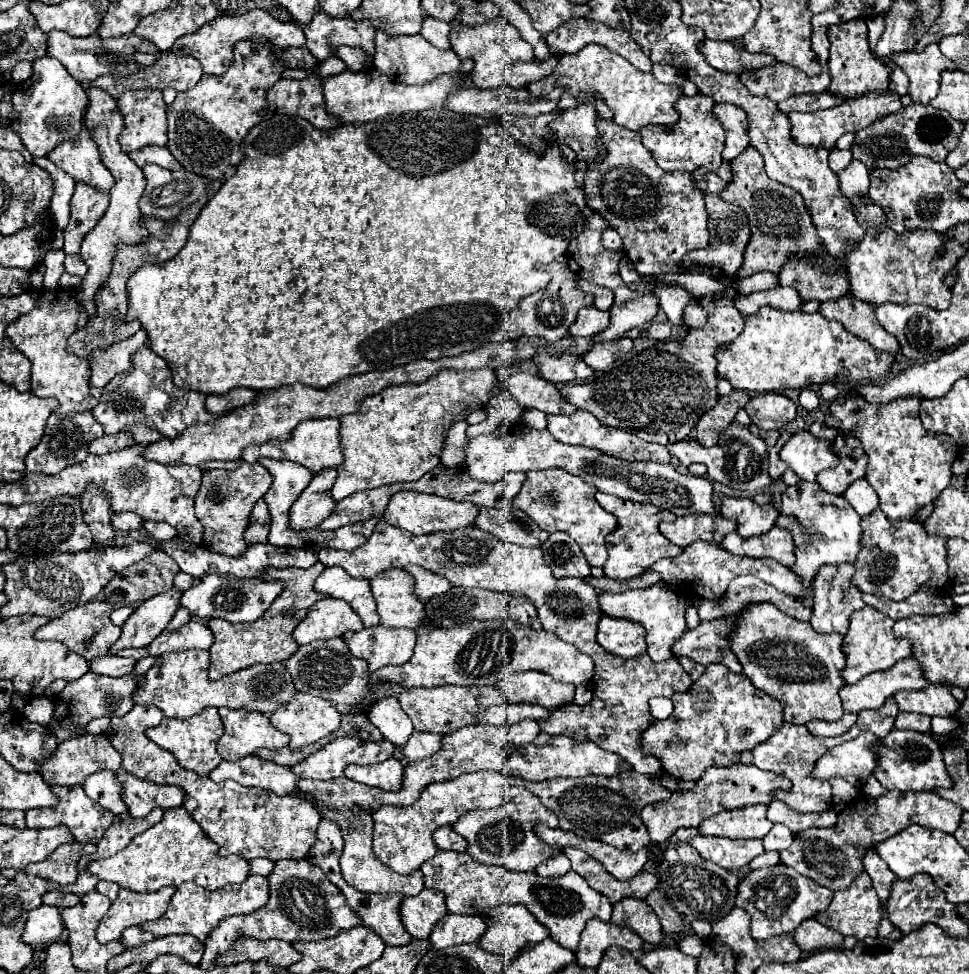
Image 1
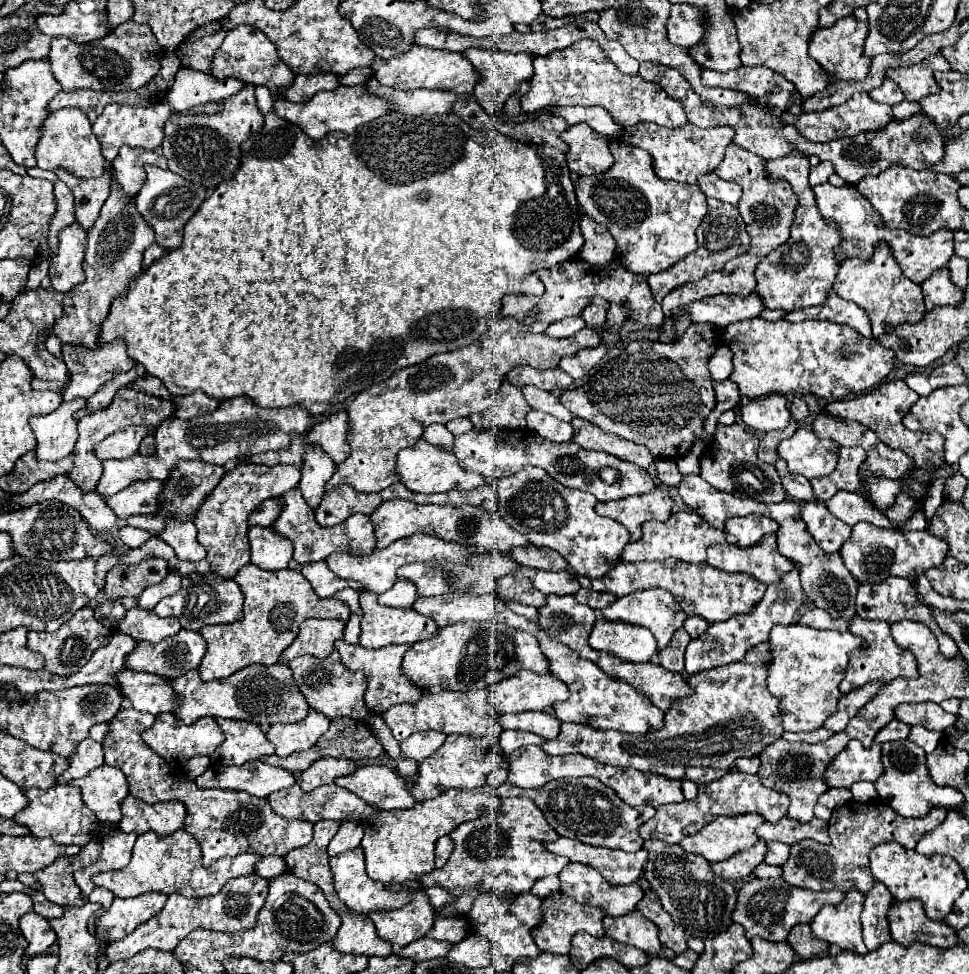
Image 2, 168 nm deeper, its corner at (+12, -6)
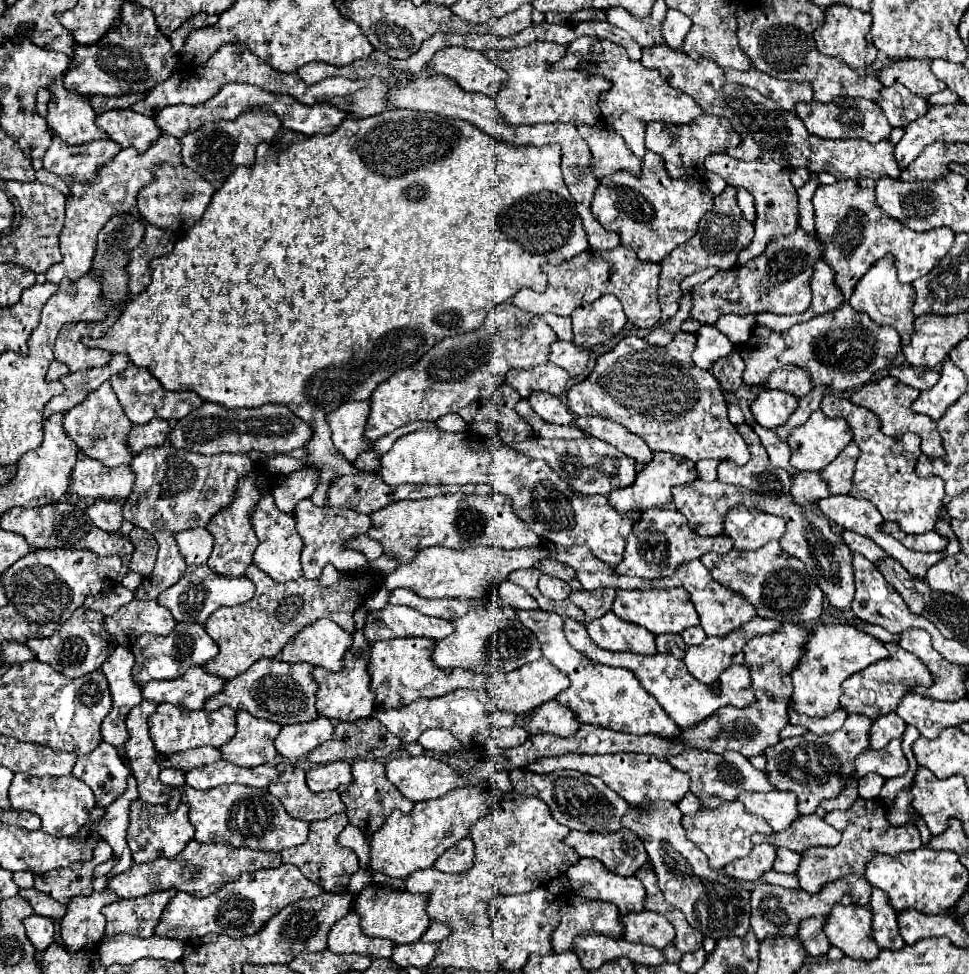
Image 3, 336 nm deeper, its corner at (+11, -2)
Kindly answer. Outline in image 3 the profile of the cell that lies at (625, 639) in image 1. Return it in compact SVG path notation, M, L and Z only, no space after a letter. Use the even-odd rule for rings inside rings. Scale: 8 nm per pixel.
M605 612L601 618L587 624L591 640L611 652L635 652L635 654L655 654L655 636L633 622L617 618L613 612Z

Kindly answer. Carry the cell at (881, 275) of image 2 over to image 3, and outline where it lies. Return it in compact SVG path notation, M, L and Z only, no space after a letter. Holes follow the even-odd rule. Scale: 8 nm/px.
M881 258L877 260L865 276L853 286L853 294L849 298L849 304L857 312L869 314L869 318L879 326L893 326L901 334L901 344L909 344L909 338L913 334L913 302L915 302L915 290L911 284L903 284L897 278L897 268L893 258Z

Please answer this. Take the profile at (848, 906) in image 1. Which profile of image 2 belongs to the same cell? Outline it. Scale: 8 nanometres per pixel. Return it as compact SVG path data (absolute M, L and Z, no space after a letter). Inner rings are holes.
M848 892L846 900L836 904L836 906L824 906L820 910L820 914L816 914L816 918L812 920L812 932L818 940L826 940L828 944L838 944L842 950L850 950L856 954L866 954L868 948L862 942L862 924L860 924L860 912L862 912L862 904L864 904L864 894L856 892Z

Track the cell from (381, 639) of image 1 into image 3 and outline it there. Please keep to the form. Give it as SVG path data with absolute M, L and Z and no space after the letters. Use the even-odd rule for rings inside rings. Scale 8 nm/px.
M395 638L385 642L373 642L369 650L369 676L371 690L375 692L377 708L401 708L417 698L437 698L459 688L487 688L485 674L473 674L469 670L441 670L431 662L435 640L431 638Z

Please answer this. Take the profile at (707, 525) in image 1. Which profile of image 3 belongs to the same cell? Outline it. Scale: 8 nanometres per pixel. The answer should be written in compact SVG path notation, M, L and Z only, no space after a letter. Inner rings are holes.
M653 508L653 510L645 510L643 512L643 518L633 524L633 530L631 530L631 534L627 538L623 562L615 568L615 572L617 574L627 574L627 576L641 576L641 578L671 576L677 570L677 566L681 566L681 564L685 564L685 562L689 562L693 558L701 558L707 552L713 552L715 550L715 544L719 542L717 538L721 538L721 536L701 538L699 534L693 534L693 530L689 530L689 522L685 522L685 518L675 508Z

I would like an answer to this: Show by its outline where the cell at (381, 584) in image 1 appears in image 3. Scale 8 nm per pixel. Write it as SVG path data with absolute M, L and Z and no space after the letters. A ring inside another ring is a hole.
M389 604L383 610L369 612L365 618L365 640L391 640L391 638L407 638L407 636L425 636L433 640L441 640L453 632L451 622L425 616L409 606L393 606Z

